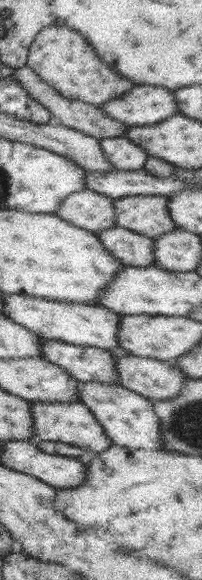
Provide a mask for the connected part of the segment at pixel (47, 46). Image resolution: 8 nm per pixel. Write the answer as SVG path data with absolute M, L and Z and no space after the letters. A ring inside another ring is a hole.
M52 25L38 33L30 48L28 66L32 67L52 88L66 98L84 101L97 107L134 90L136 82L126 80L122 74L102 59L82 33L66 25Z

